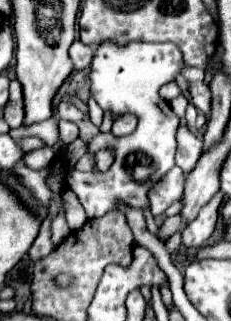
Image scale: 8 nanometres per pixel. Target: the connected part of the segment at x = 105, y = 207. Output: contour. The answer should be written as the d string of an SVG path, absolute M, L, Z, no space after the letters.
M104 42L98 46L90 68L90 92L104 110L138 116L138 128L130 136L116 138L112 134L98 134L88 142L88 148L112 148L116 152L116 160L106 172L72 170L67 174L67 186L74 190L90 220L102 218L110 210L118 210L122 202L138 210L148 208L148 190L174 166L180 120L170 104L158 98L158 90L166 82L172 82L182 68L182 52L172 42L130 42L124 48Z

